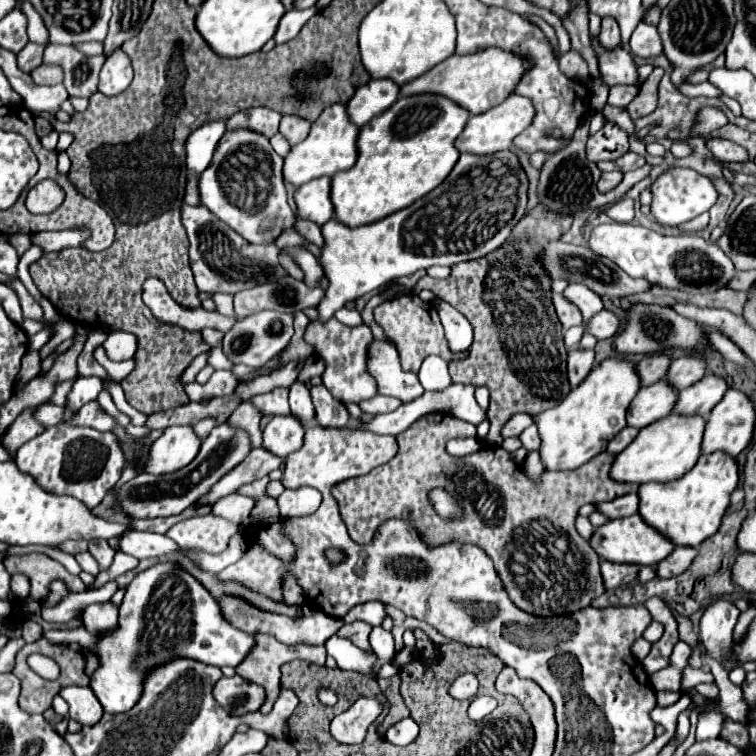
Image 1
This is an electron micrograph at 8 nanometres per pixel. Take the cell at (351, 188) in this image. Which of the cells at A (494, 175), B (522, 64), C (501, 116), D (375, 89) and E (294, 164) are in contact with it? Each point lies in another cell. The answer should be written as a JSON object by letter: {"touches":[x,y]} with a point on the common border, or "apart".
{"A":{"touches":[402,207]},"B":{"touches":[440,96]},"C":{"touches":[459,135]},"D":{"touches":[381,113]},"E":{"touches":[357,155]}}

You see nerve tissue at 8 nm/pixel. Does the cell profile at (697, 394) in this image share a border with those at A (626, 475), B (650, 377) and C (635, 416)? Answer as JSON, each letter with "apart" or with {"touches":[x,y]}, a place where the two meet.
{"A":{"touches":[689,414]},"B":"apart","C":{"touches":[676,400]}}

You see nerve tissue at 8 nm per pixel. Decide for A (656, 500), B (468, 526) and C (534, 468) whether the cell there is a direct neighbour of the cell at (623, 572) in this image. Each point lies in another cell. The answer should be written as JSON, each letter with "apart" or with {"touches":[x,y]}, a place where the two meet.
{"A":"apart","B":{"touches":[602,577]},"C":"apart"}

